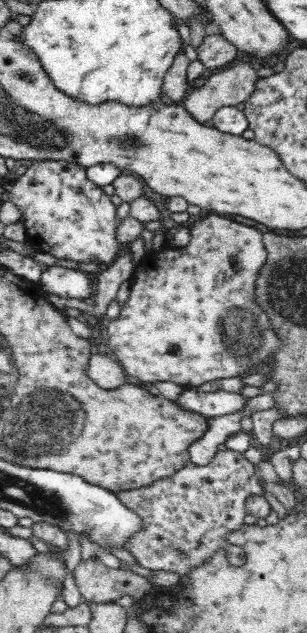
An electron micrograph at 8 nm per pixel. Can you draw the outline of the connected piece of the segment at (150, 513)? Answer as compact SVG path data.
M226 449L218 451L213 459L204 466L189 462L185 468L173 475L161 478L147 487L121 491L119 500L139 514L144 523L142 532L126 543L128 549L138 563L153 571L163 570L177 574L179 577L189 575L193 568L206 564L218 549L227 545L231 532L239 529L244 523L246 502L249 497L264 497L266 483L254 475L253 463L243 453Z

